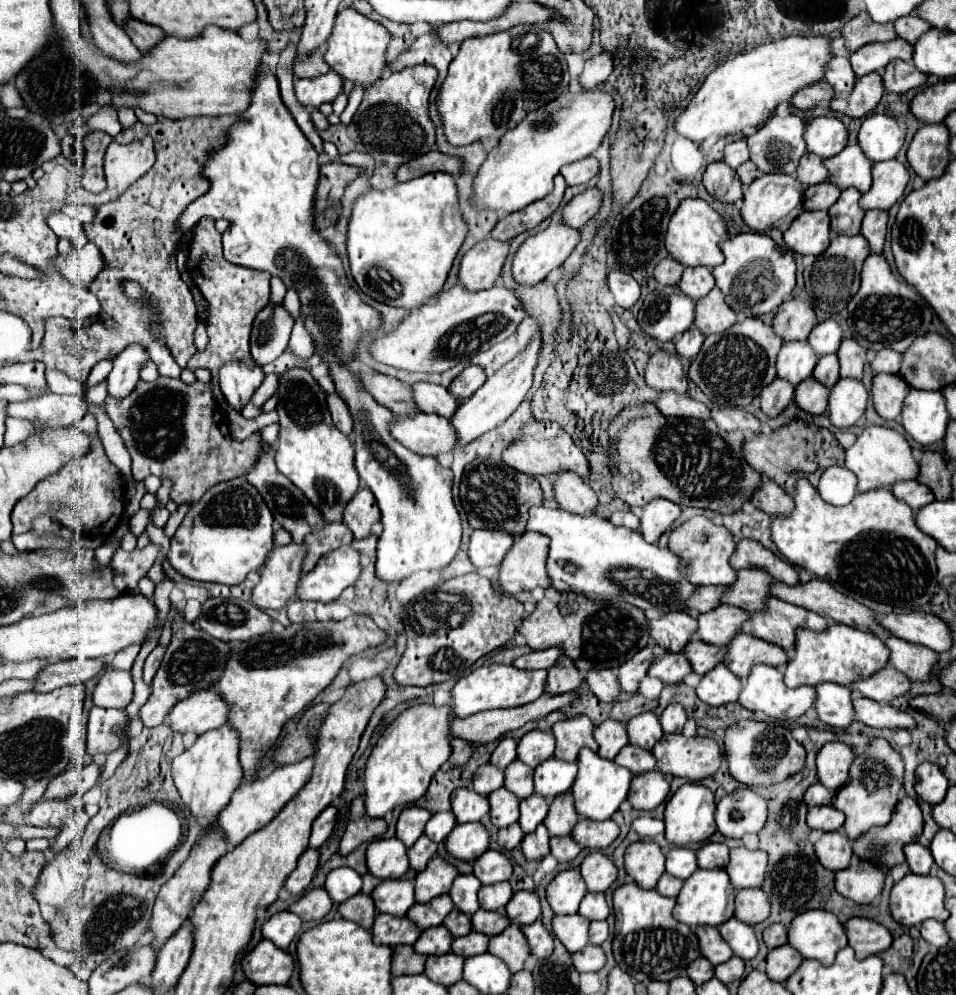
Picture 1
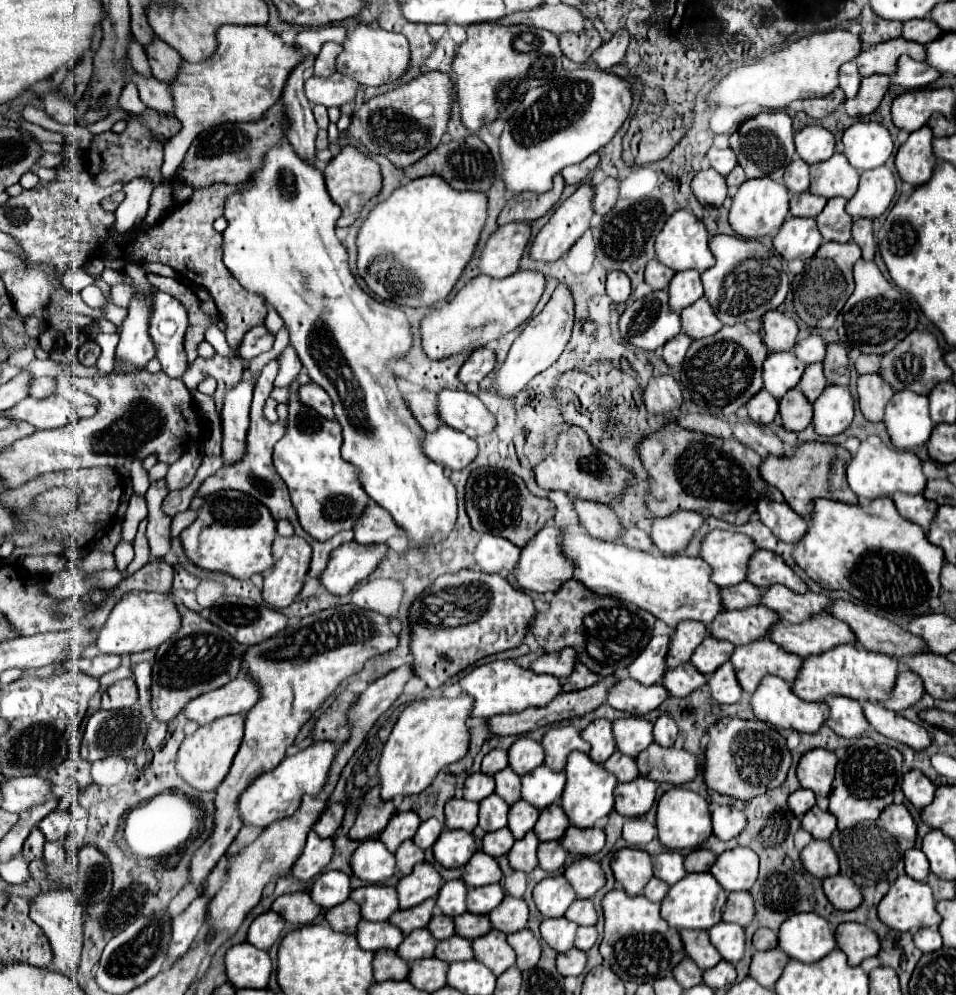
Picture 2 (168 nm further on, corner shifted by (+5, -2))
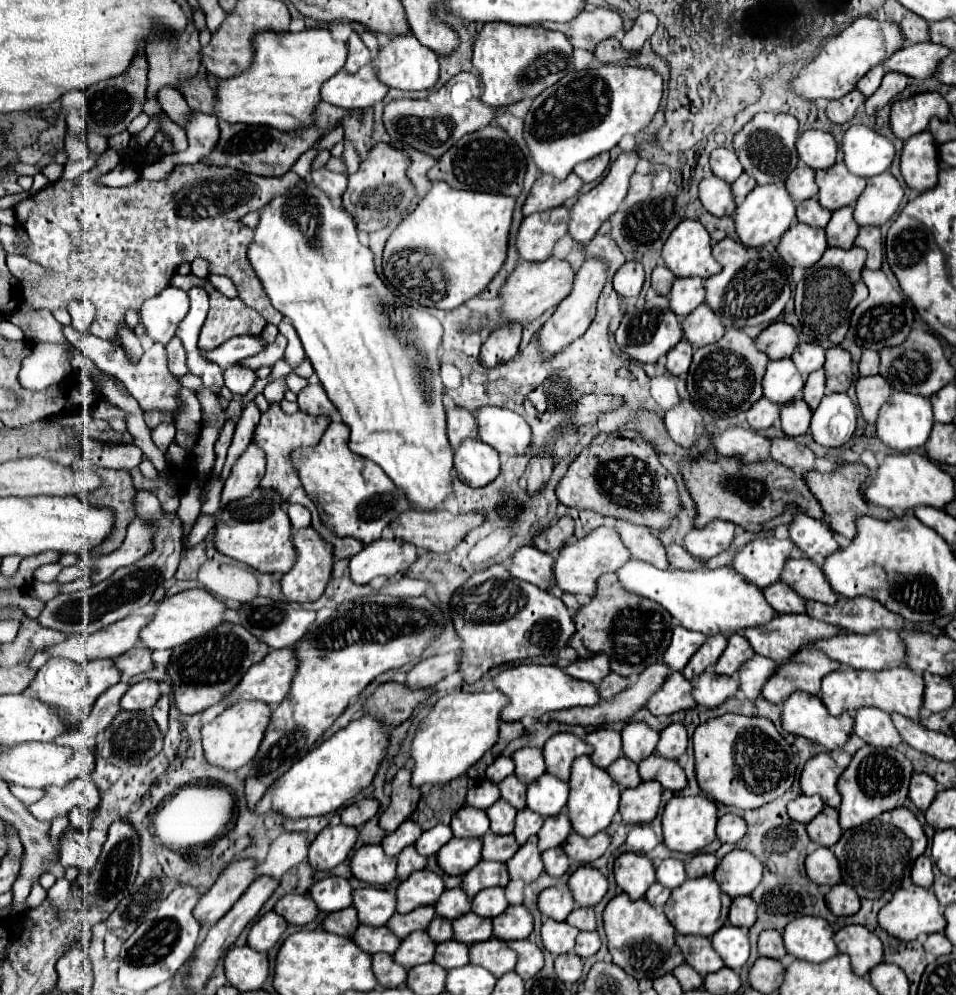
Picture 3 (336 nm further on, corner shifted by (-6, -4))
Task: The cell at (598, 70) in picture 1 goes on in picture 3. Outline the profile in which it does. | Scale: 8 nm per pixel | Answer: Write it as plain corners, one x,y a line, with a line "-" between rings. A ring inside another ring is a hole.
651,11
641,13
635,19
635,25
625,33
625,37
621,41
623,49
627,49
627,51
639,51
643,47
643,43
655,33
655,29
657,29
657,17

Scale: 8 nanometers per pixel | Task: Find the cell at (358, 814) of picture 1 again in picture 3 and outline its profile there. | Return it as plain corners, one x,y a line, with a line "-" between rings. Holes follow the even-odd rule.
401,769
391,781
391,805
379,819
381,829
385,829
387,833
395,831
403,821
409,819
409,815
413,815
419,799
421,789
415,789
411,785
411,769

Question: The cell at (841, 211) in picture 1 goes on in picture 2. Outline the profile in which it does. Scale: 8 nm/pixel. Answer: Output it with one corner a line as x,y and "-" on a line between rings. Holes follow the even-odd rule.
834,197
818,215
818,229
824,241
848,243
852,239
852,217
844,209
846,203
844,197

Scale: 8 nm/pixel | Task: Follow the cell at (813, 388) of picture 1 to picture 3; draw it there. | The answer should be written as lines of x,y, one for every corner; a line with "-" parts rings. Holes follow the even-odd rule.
793,399
781,405
781,431
789,437
807,433
811,421
811,409
803,399

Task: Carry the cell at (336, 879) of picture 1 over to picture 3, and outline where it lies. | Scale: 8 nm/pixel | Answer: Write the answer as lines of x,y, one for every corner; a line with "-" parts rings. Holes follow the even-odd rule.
325,877
307,891
307,895
315,901
317,909
325,911
325,913
341,911
341,909
349,907
353,901
351,893
353,893
353,889
351,889
349,881
343,877

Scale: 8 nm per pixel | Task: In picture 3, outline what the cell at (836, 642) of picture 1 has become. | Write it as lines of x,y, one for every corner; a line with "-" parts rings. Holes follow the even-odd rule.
895,667
895,669
883,669
883,671
855,671
855,669
839,669
823,677
821,685
821,699
831,715
839,713
855,713
861,707
877,707
887,713
901,713
913,721
921,719
923,709
923,689
925,681
923,675
907,669
907,667

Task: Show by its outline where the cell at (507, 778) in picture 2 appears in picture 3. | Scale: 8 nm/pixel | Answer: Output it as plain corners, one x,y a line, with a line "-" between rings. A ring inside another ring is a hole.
509,775
507,779
503,779
499,783
499,791
501,791
501,799
511,803
515,809
525,807
525,785
515,775

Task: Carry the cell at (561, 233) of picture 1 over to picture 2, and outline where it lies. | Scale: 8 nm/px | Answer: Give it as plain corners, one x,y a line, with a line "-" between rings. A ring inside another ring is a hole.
588,183
568,197
536,235
530,247
530,259
554,263
584,235
592,217
592,189

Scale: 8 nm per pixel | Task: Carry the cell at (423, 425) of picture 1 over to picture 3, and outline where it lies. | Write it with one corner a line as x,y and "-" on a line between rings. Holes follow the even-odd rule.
465,439
455,449
457,477
471,487
485,487
501,471
499,453
479,439

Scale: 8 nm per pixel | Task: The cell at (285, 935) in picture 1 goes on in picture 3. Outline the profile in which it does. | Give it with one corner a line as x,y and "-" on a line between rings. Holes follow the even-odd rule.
269,911
253,923
247,935
247,945
255,951
269,951
279,941
285,929
287,929
287,921
275,911

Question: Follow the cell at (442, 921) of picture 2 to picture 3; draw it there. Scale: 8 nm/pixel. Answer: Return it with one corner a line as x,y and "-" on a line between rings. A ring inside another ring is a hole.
435,917
435,921
431,921
431,925
427,927
427,933
431,935
431,939
435,943
443,943
453,939
453,929
451,929
451,921
443,919
443,917

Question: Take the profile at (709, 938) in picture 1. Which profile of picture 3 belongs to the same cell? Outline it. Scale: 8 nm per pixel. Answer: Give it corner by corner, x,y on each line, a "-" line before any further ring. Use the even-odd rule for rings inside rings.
677,935
675,943
679,945
685,963
691,965
697,973
709,975
711,971
717,971
723,967
723,959
713,951
711,941
707,937
697,935

